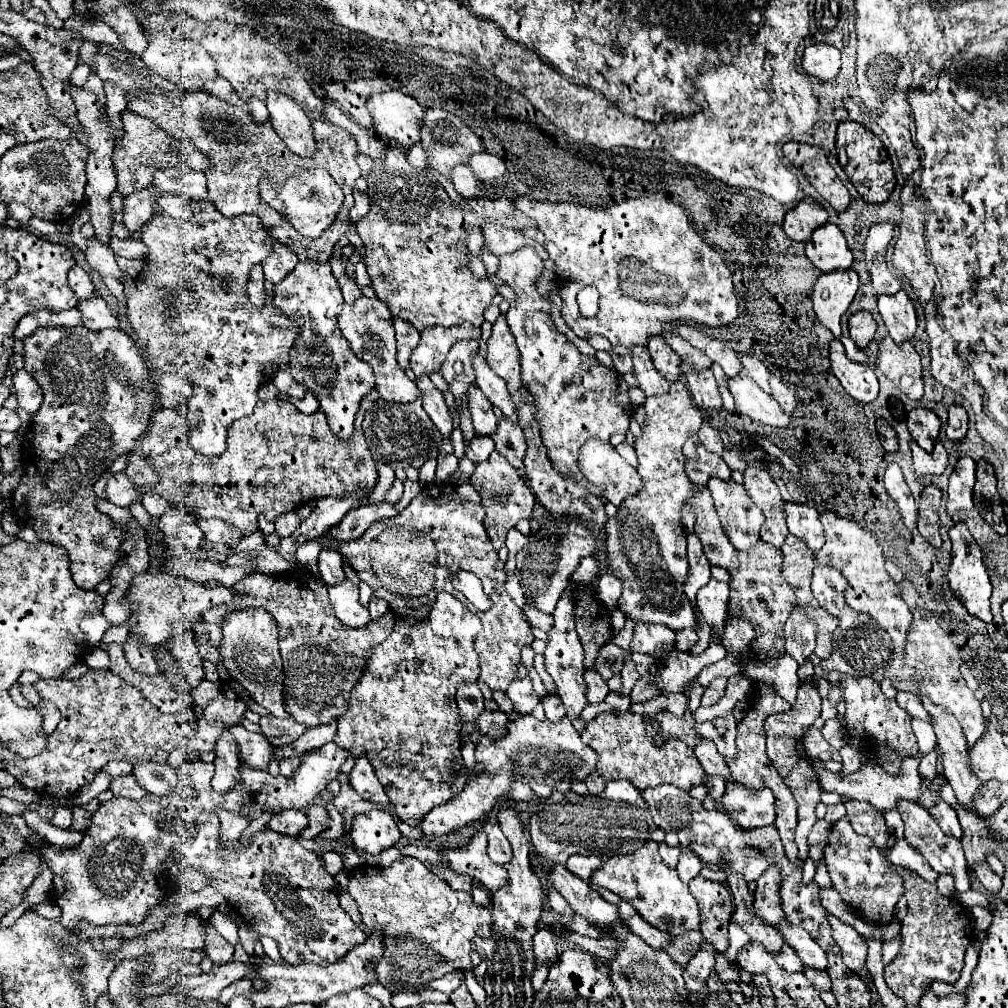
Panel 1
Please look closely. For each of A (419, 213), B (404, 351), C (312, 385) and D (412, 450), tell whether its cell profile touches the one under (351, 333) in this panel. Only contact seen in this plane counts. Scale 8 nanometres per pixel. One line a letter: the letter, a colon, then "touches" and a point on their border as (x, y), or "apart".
A: touches (387, 305)
B: touches (396, 346)
C: touches (351, 349)
D: touches (398, 401)

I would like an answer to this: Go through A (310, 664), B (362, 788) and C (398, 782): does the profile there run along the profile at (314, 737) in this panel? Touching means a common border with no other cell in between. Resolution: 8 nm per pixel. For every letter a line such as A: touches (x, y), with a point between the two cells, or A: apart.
A: touches (322, 724)
B: apart
C: touches (336, 731)

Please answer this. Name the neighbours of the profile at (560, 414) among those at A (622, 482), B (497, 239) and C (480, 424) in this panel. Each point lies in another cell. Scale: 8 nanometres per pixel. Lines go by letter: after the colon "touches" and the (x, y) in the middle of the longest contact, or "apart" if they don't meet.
A: touches (579, 456)
B: touches (524, 246)
C: apart

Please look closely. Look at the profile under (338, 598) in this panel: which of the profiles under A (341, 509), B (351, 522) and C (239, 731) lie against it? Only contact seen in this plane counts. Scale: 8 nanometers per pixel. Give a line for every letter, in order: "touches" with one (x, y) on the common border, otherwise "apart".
A: apart
B: apart
C: apart

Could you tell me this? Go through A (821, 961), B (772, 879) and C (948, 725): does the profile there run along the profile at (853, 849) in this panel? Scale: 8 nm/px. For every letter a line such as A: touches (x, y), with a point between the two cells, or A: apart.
A: apart
B: apart
C: apart

